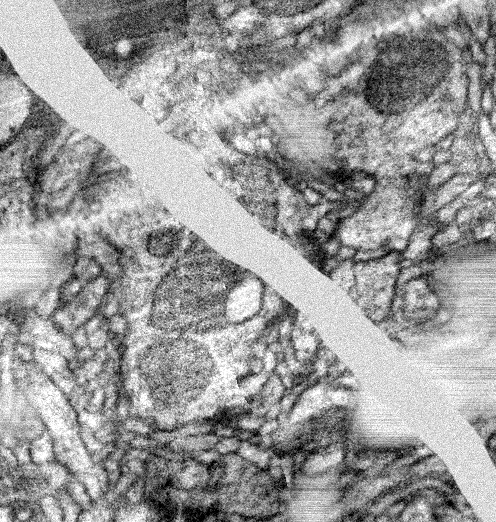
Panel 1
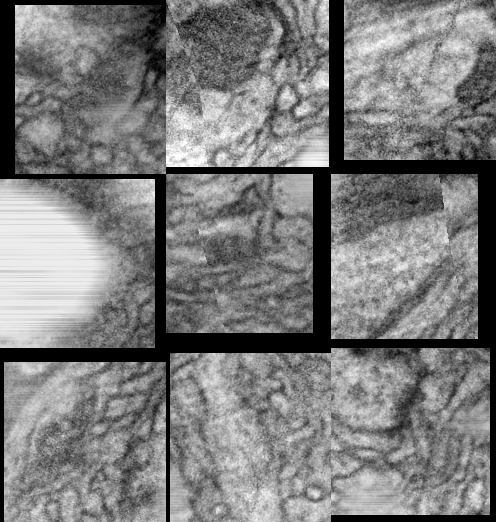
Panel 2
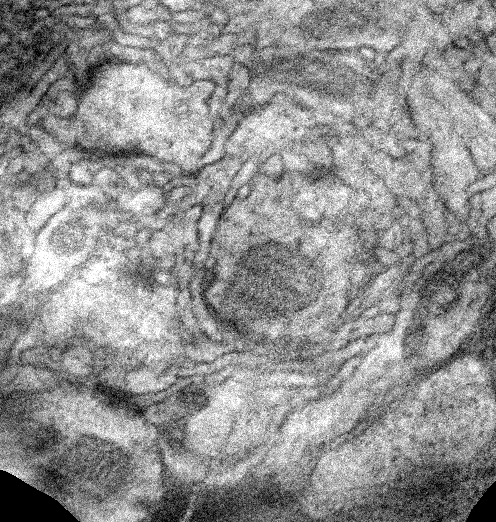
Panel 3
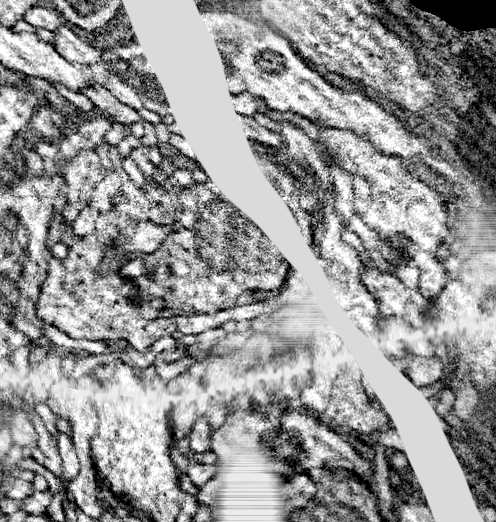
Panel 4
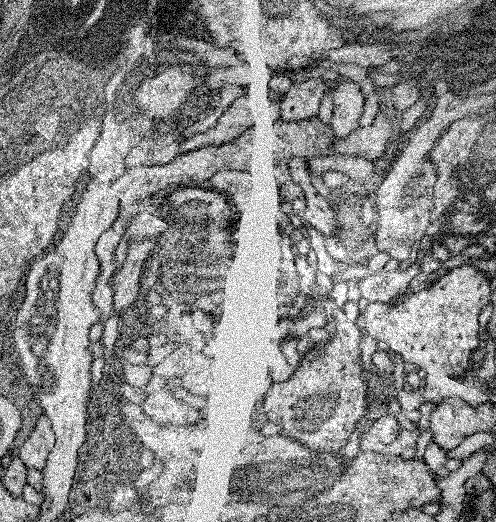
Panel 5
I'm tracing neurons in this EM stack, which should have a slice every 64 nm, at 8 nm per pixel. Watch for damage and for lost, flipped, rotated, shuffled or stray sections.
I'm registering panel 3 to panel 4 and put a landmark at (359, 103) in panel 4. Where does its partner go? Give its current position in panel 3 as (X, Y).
(346, 410)

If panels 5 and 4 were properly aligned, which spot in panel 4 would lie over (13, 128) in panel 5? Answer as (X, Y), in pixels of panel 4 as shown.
(426, 28)

